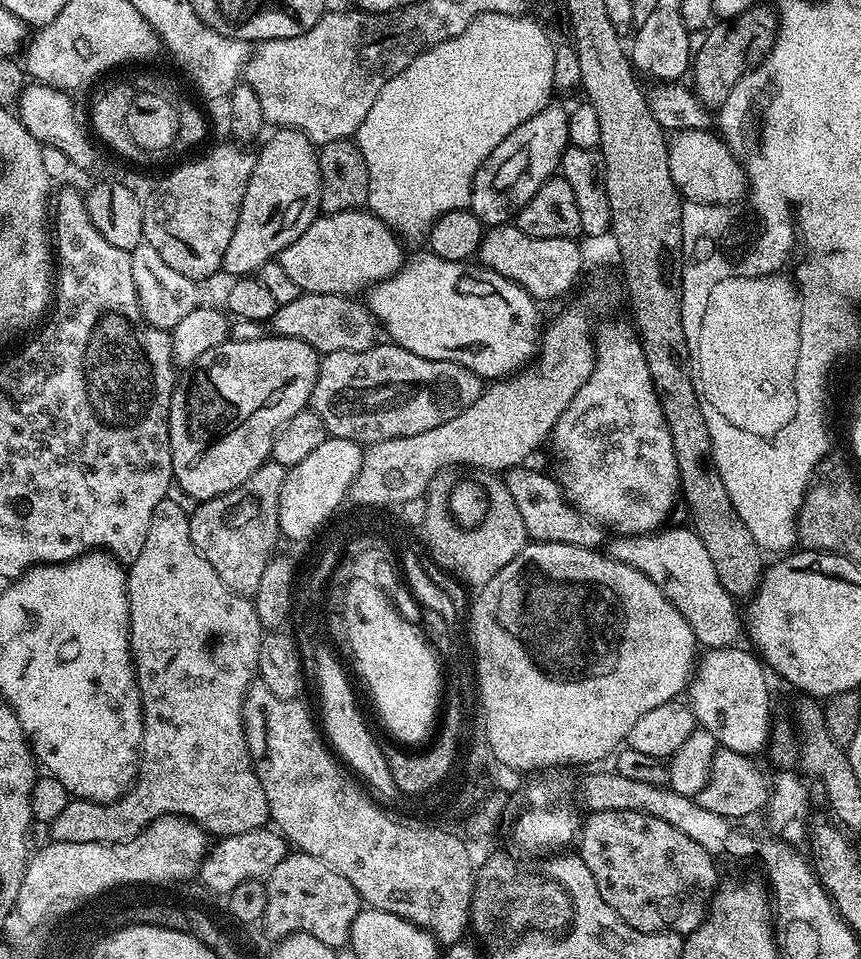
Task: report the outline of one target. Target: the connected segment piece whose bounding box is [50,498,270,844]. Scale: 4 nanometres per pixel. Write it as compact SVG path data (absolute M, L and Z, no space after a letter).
M167 498L154 506L154 514L150 518L150 530L146 530L146 542L142 545L142 554L127 565L128 577L128 641L132 647L132 666L136 670L136 685L140 691L140 705L144 715L144 737L140 743L140 771L136 774L136 782L129 788L128 793L115 800L113 804L92 804L88 800L69 799L66 810L54 818L50 826L52 840L58 842L98 842L99 844L124 844L133 840L142 830L146 830L155 820L164 816L180 816L192 820L205 833L213 837L223 838L234 834L246 834L250 830L258 830L269 823L268 803L266 794L262 794L262 786L258 782L258 774L252 768L252 755L244 733L244 699L248 688L254 683L248 677L248 672L204 672L204 662L254 662L258 666L258 650L262 629L256 613L255 603L247 596L239 596L234 592L234 586L229 588L218 574L214 574L210 562L206 562L204 552L204 507L197 503L189 512L188 508L178 506Z

